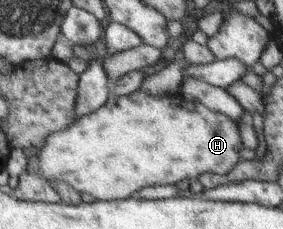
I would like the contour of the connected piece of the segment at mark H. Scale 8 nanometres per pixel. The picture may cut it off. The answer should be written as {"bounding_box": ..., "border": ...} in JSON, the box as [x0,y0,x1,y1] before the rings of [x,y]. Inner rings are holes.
{"bounding_box":[32,89,241,201],"border":[[[139,89],[122,97],[111,94],[103,108],[78,118],[67,130],[51,134],[45,146],[32,154],[38,160],[37,174],[45,180],[63,180],[81,194],[90,194],[97,201],[110,201],[131,198],[150,186],[174,185],[184,179],[198,180],[205,174],[226,175],[241,162],[238,155],[241,148],[237,123],[227,116],[205,110],[201,103],[183,106],[181,92],[155,96]]]}

